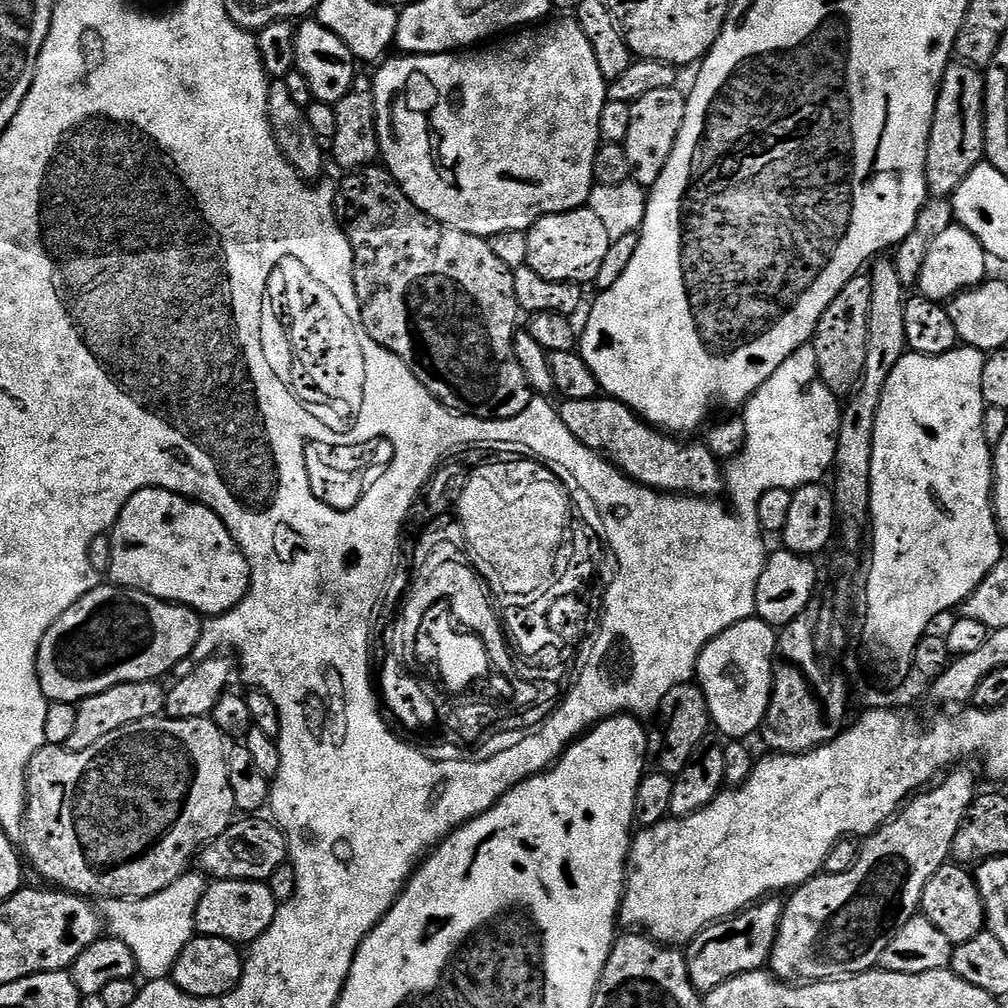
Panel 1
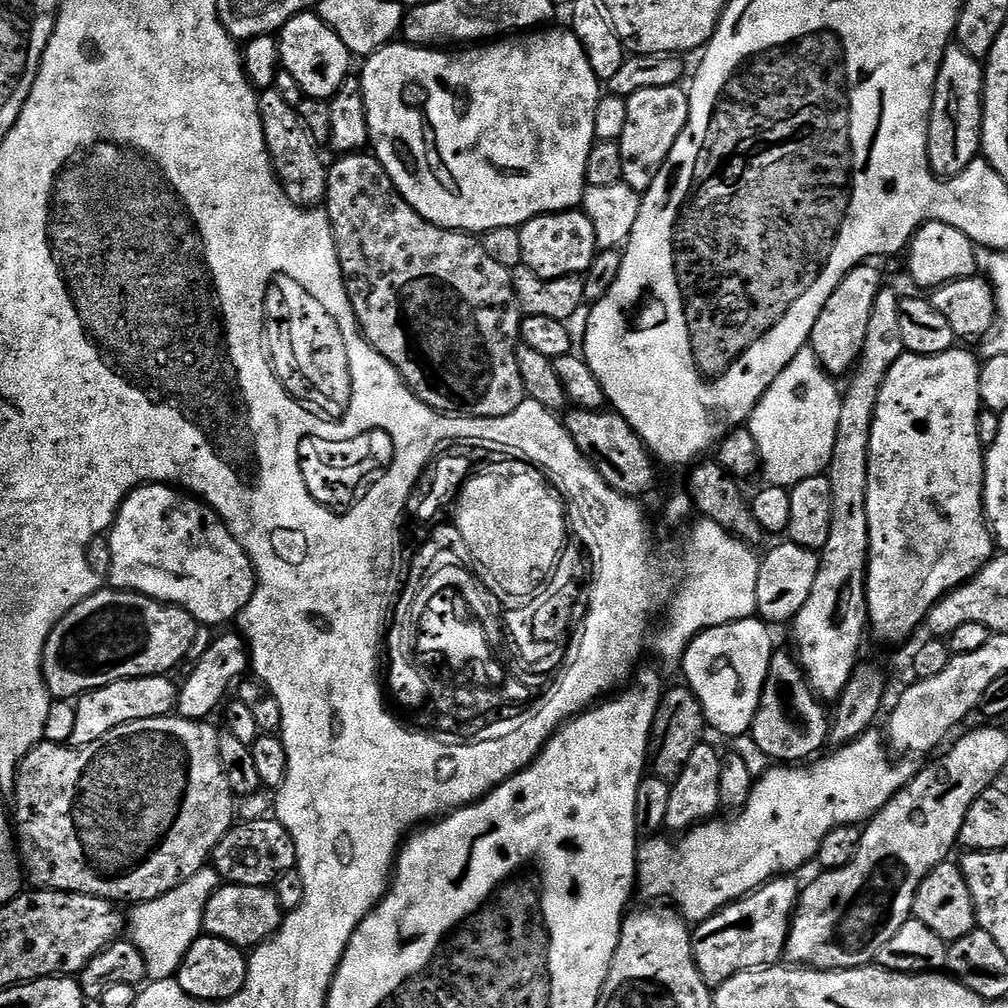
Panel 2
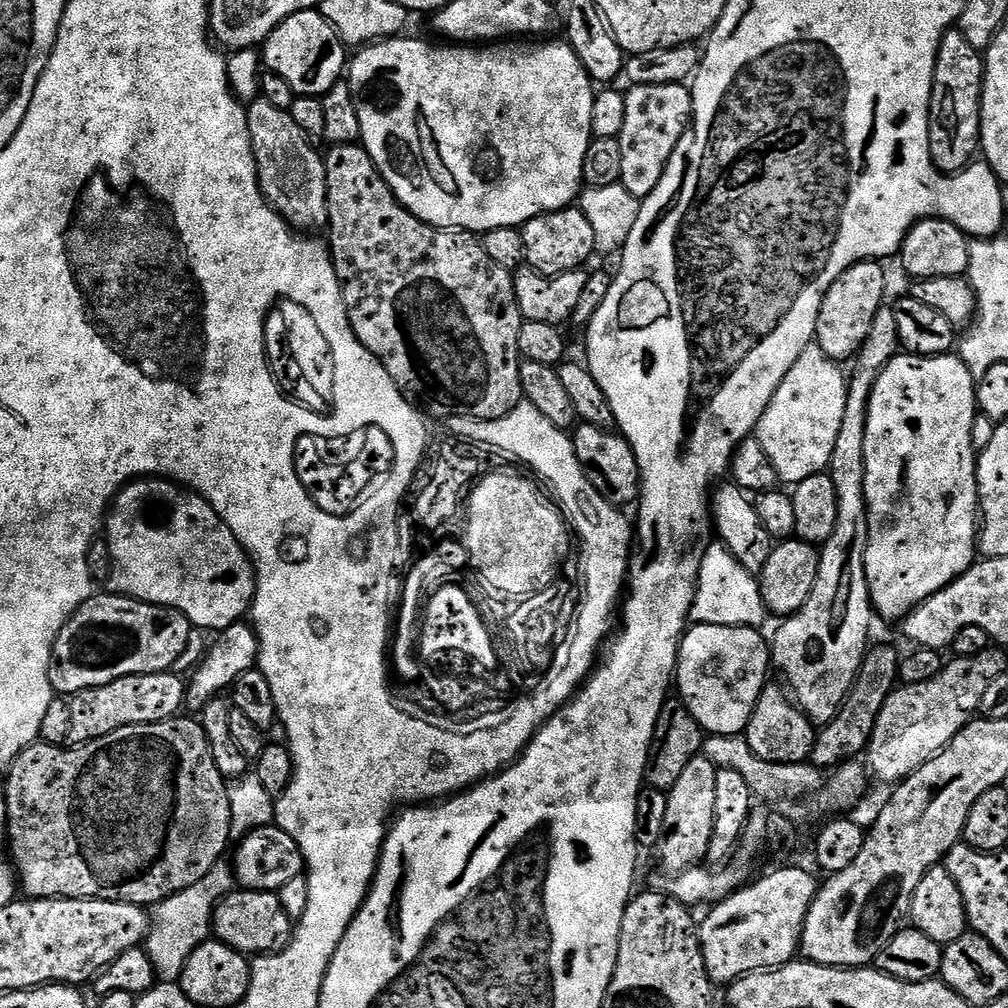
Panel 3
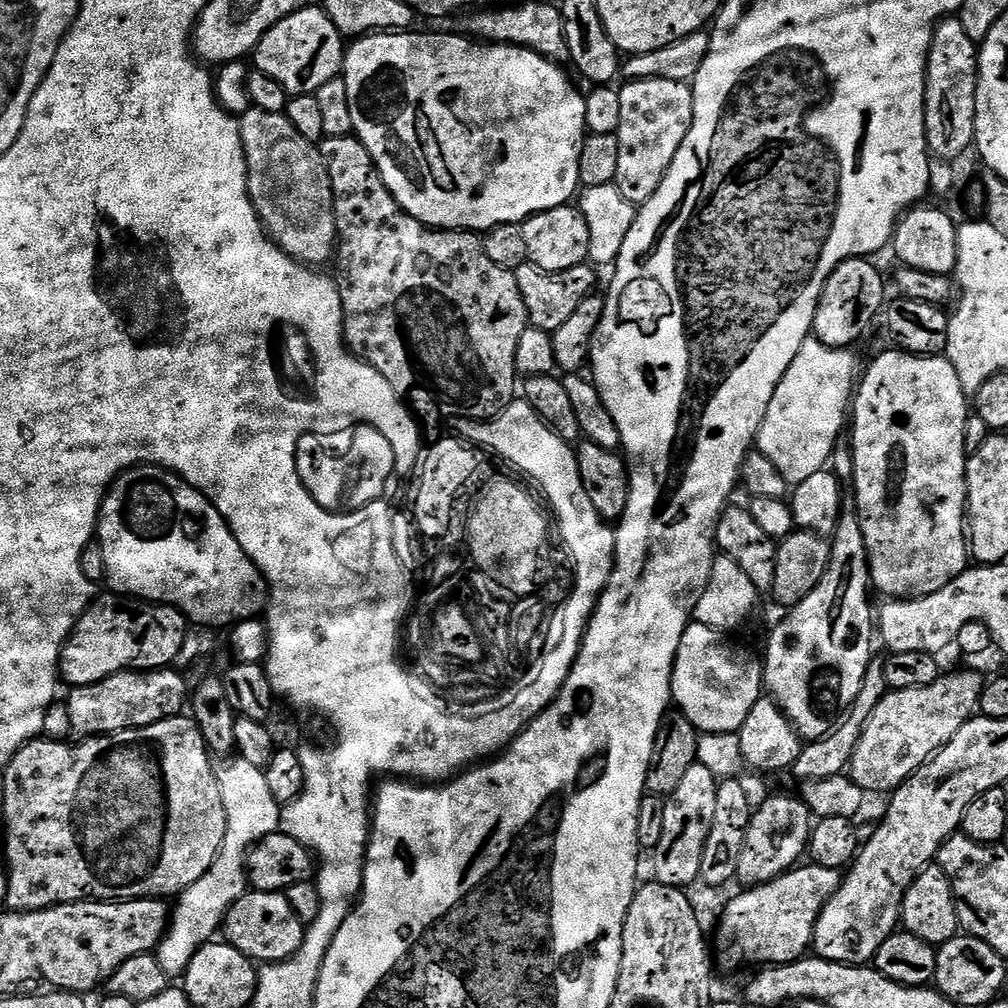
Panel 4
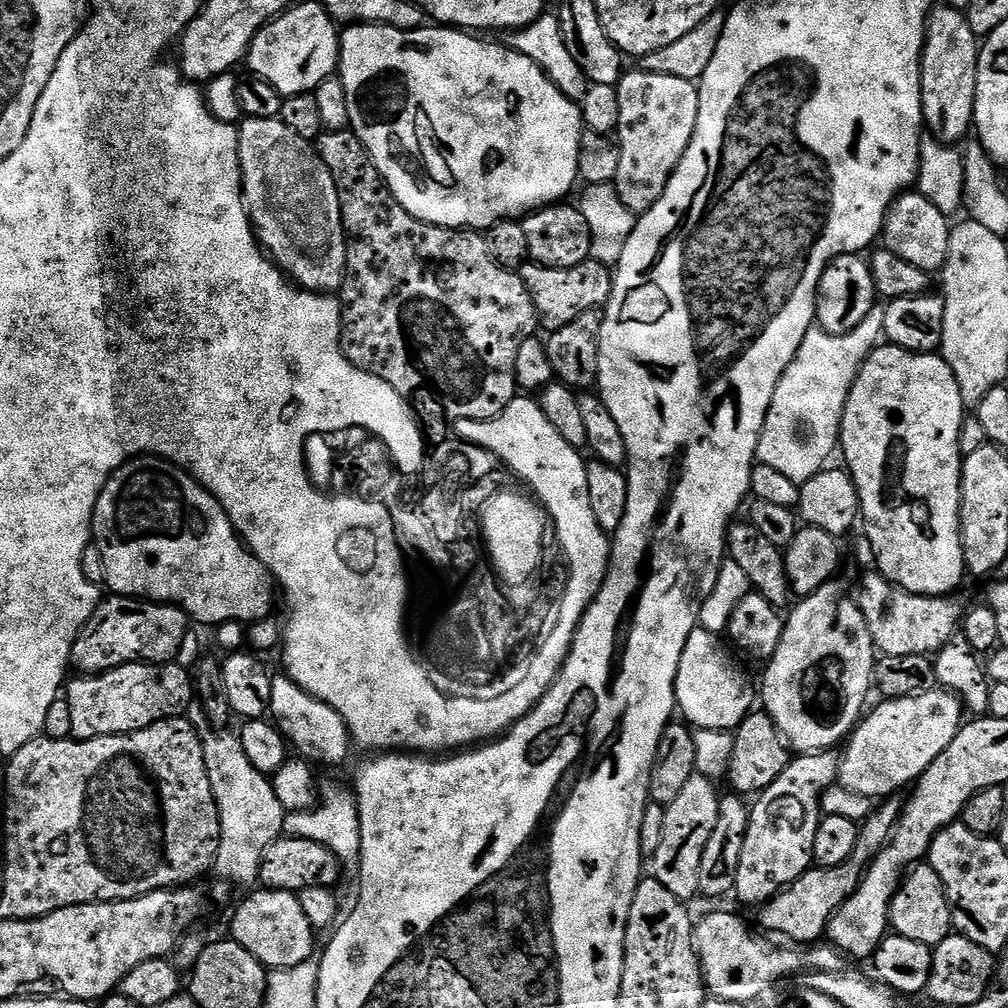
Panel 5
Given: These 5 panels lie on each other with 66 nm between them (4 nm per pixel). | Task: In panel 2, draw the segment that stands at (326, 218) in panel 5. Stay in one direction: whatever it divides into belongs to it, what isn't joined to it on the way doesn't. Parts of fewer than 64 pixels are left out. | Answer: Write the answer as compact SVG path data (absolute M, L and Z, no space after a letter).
M275 87L263 89L259 97L266 146L276 171L276 178L284 188L284 193L301 206L323 205L324 195L328 189L326 160L324 164L323 158L320 157L321 149L311 134L304 129L299 111L292 108L290 102L284 101L282 94L278 94Z

